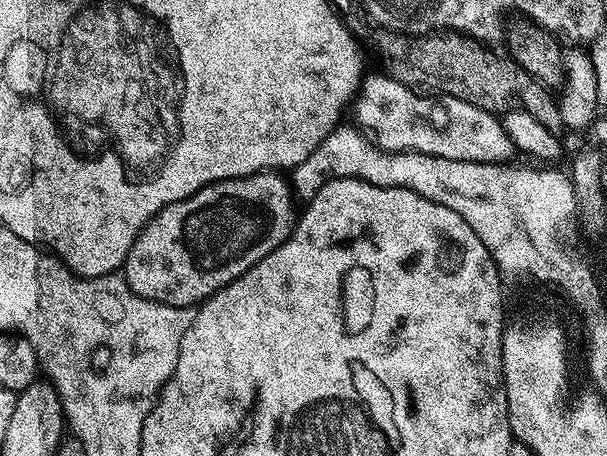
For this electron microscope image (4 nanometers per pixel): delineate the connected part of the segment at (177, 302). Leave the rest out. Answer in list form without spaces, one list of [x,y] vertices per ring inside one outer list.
[[[278,171],[258,172],[252,176],[246,176],[245,178],[233,178],[232,180],[213,182],[209,186],[197,190],[197,194],[193,194],[181,202],[173,202],[169,206],[165,206],[135,235],[133,246],[129,250],[127,260],[121,269],[121,275],[123,279],[126,280],[127,285],[131,287],[131,291],[138,294],[141,298],[168,304],[174,308],[191,308],[192,306],[198,306],[202,304],[204,300],[208,300],[217,290],[221,290],[229,282],[236,280],[242,272],[249,270],[257,262],[261,262],[261,258],[265,258],[265,254],[277,250],[277,246],[284,244],[287,237],[291,234],[291,229],[295,227],[297,219],[297,208],[295,212],[295,204],[297,205],[297,196],[292,189],[290,179]]]

